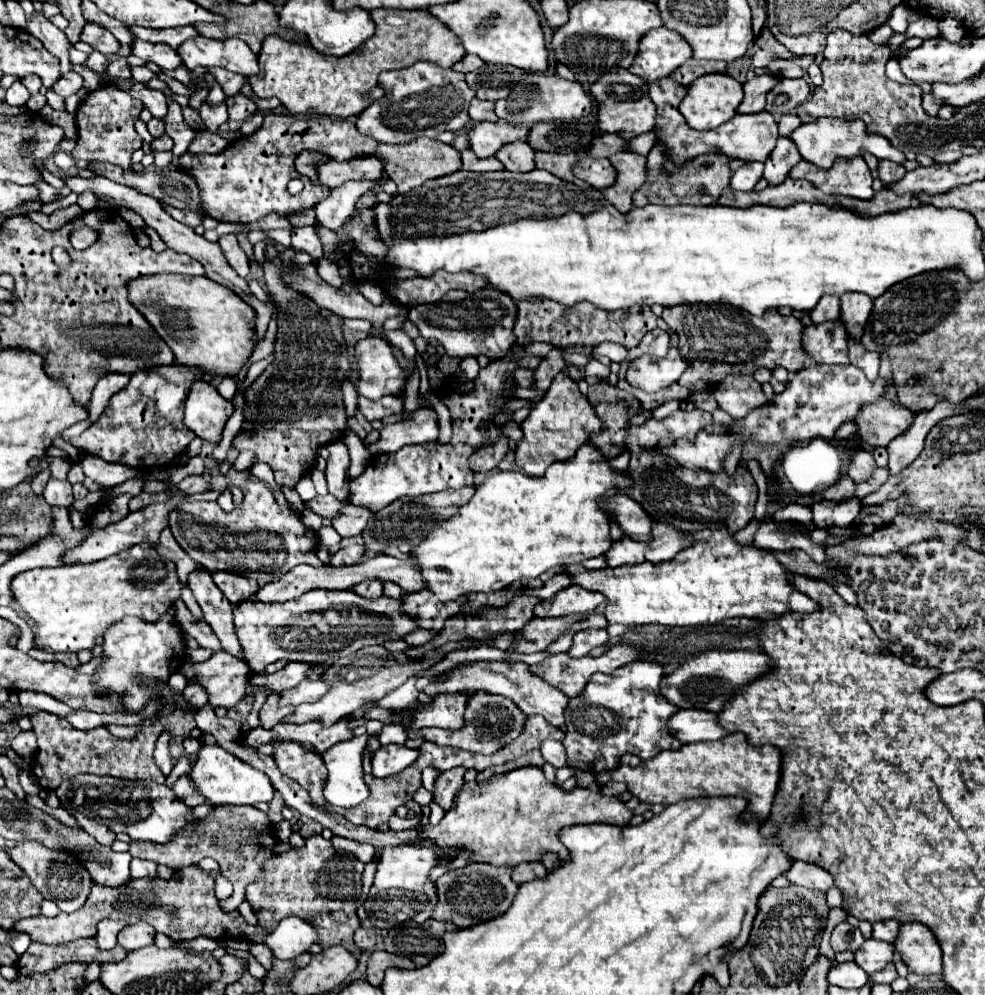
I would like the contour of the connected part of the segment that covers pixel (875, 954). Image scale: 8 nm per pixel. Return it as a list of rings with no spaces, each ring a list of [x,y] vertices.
[[[864,940],[862,948],[854,952],[854,962],[864,968],[868,974],[874,974],[882,970],[894,956],[894,946],[892,944],[882,944],[880,940]]]

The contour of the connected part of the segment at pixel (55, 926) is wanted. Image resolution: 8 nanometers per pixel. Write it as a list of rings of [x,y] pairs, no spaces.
[[[188,866],[174,872],[174,878],[170,882],[154,878],[154,880],[130,880],[128,884],[120,888],[106,888],[96,886],[92,888],[86,904],[72,914],[60,912],[54,918],[36,916],[36,918],[22,918],[18,924],[14,924],[14,930],[22,930],[30,934],[32,942],[42,944],[64,944],[78,938],[92,938],[96,936],[96,924],[104,918],[110,920],[124,920],[126,924],[136,922],[148,922],[158,932],[174,938],[174,940],[192,940],[198,936],[214,938],[218,940],[218,926],[222,930],[222,938],[240,938],[246,942],[260,944],[266,936],[260,926],[250,926],[242,918],[238,910],[224,912],[214,896],[214,874],[204,872],[198,866]]]

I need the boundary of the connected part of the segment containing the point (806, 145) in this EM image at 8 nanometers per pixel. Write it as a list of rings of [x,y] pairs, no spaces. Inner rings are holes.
[[[822,118],[822,120],[814,120],[814,122],[806,122],[806,124],[798,126],[788,138],[796,144],[802,160],[806,160],[810,164],[816,164],[820,168],[830,168],[832,162],[838,156],[854,158],[854,156],[858,156],[860,150],[872,152],[878,160],[886,158],[886,160],[892,160],[892,162],[898,162],[898,164],[904,162],[904,154],[900,150],[896,150],[886,138],[882,138],[878,134],[868,134],[866,126],[860,120],[846,122],[846,120],[840,120],[840,118]]]

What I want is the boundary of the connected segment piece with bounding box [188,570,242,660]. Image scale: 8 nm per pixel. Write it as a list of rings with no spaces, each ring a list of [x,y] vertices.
[[[196,570],[190,574],[188,588],[194,592],[204,620],[210,624],[214,634],[218,636],[222,650],[230,652],[232,656],[240,656],[242,660],[242,646],[238,644],[238,636],[234,632],[232,622],[232,604],[218,592],[216,584],[212,582],[212,576],[206,570]]]

